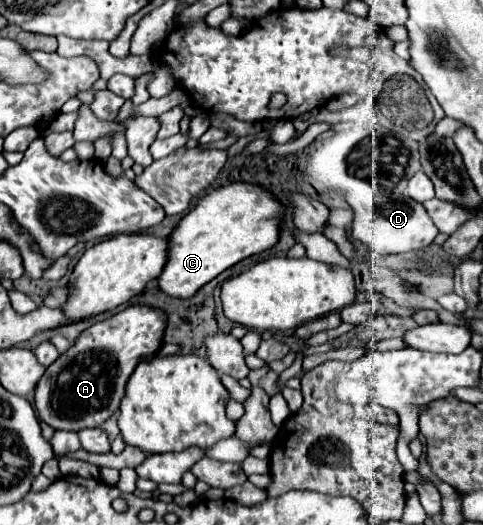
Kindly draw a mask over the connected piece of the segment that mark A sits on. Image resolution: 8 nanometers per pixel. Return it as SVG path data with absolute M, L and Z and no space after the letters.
M129 306L123 312L83 330L73 346L61 354L35 386L39 418L53 430L97 428L109 420L125 394L125 384L139 362L155 356L163 344L167 318L153 306Z

